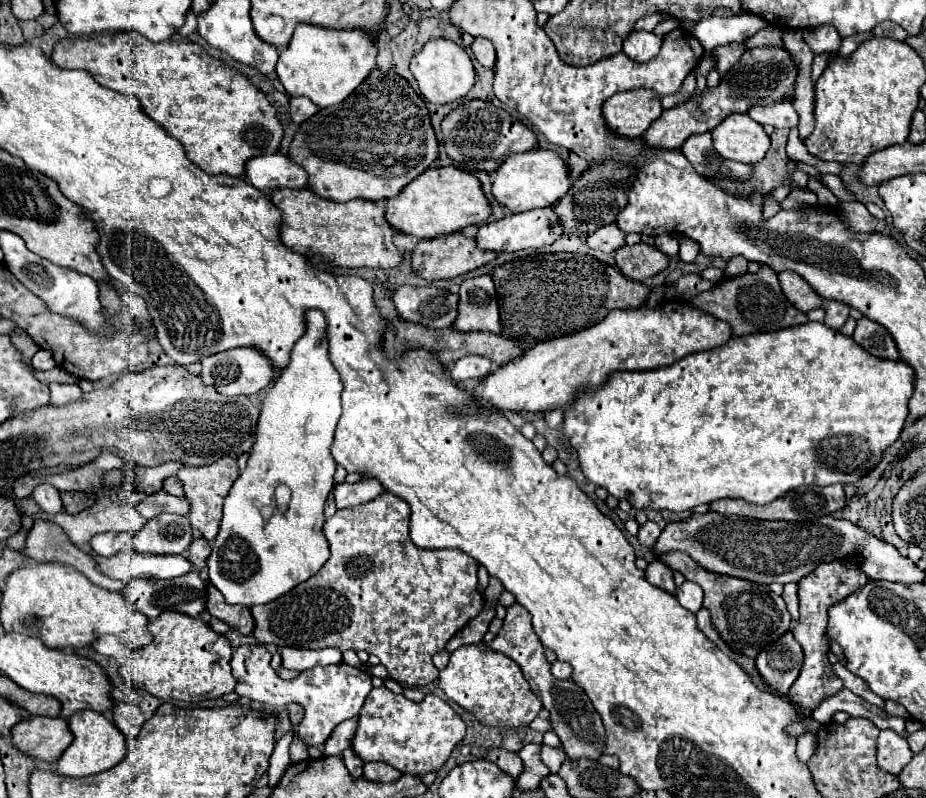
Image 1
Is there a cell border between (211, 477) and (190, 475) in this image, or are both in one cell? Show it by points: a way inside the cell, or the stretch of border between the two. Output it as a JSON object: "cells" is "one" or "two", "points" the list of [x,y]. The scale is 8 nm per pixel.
{"cells":"one","points":[[200,476]]}

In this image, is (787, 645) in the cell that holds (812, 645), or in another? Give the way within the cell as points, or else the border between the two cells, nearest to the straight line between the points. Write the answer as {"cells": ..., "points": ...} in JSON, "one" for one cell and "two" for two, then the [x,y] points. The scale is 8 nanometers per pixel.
{"cells":"two","points":[[787,695],[791,686],[798,680],[800,667],[803,667],[804,662],[803,647],[795,640],[792,628]]}

